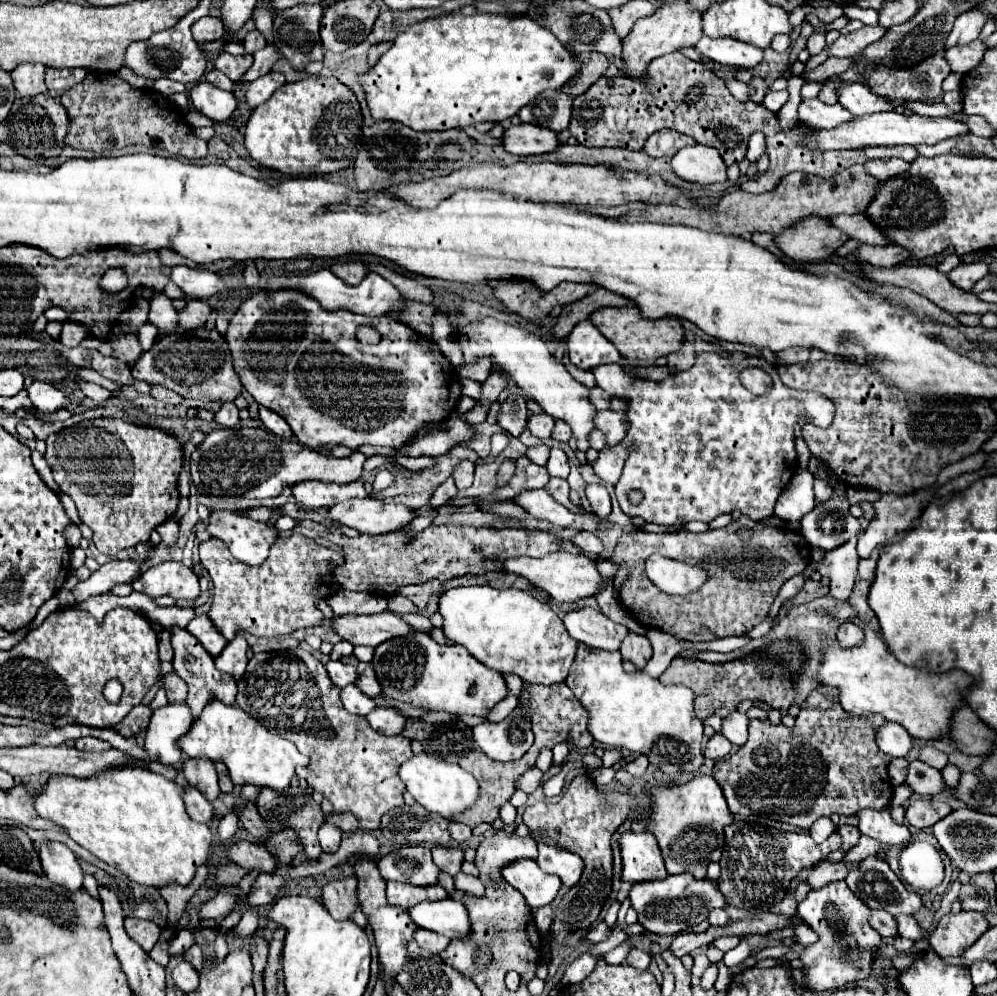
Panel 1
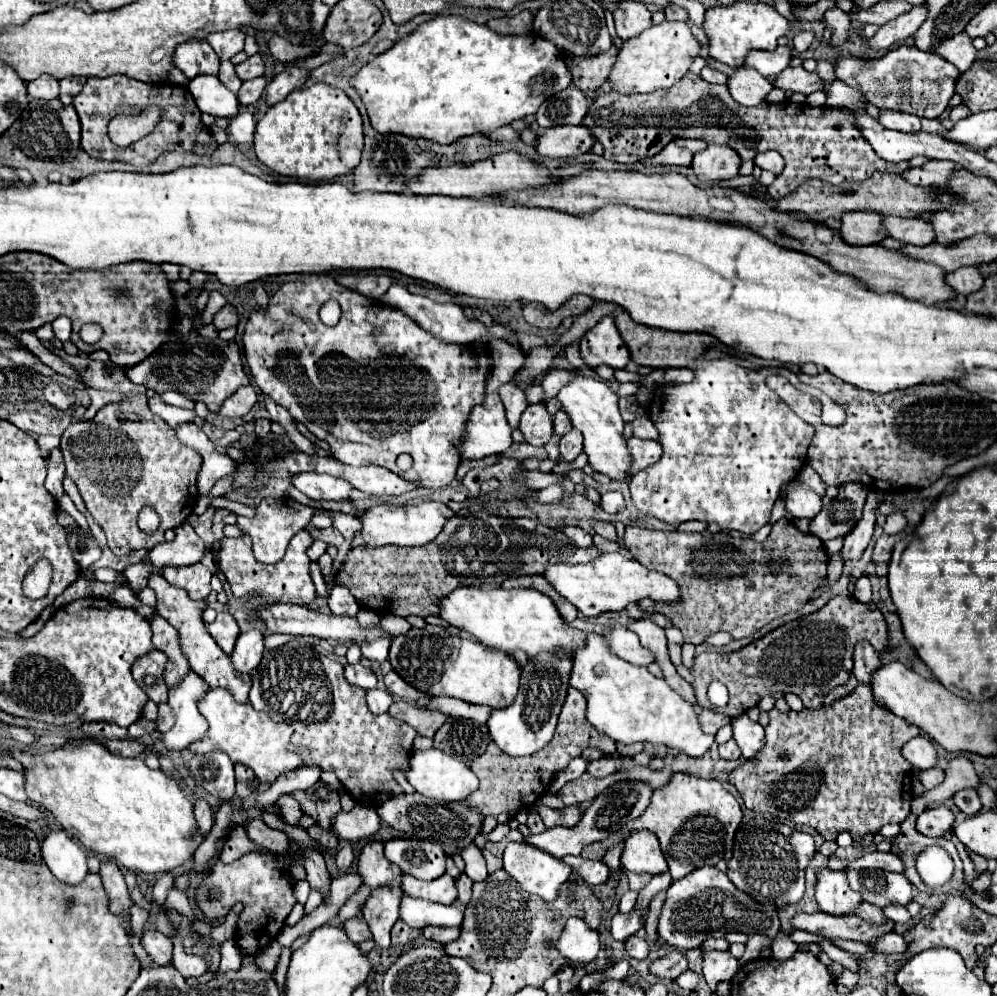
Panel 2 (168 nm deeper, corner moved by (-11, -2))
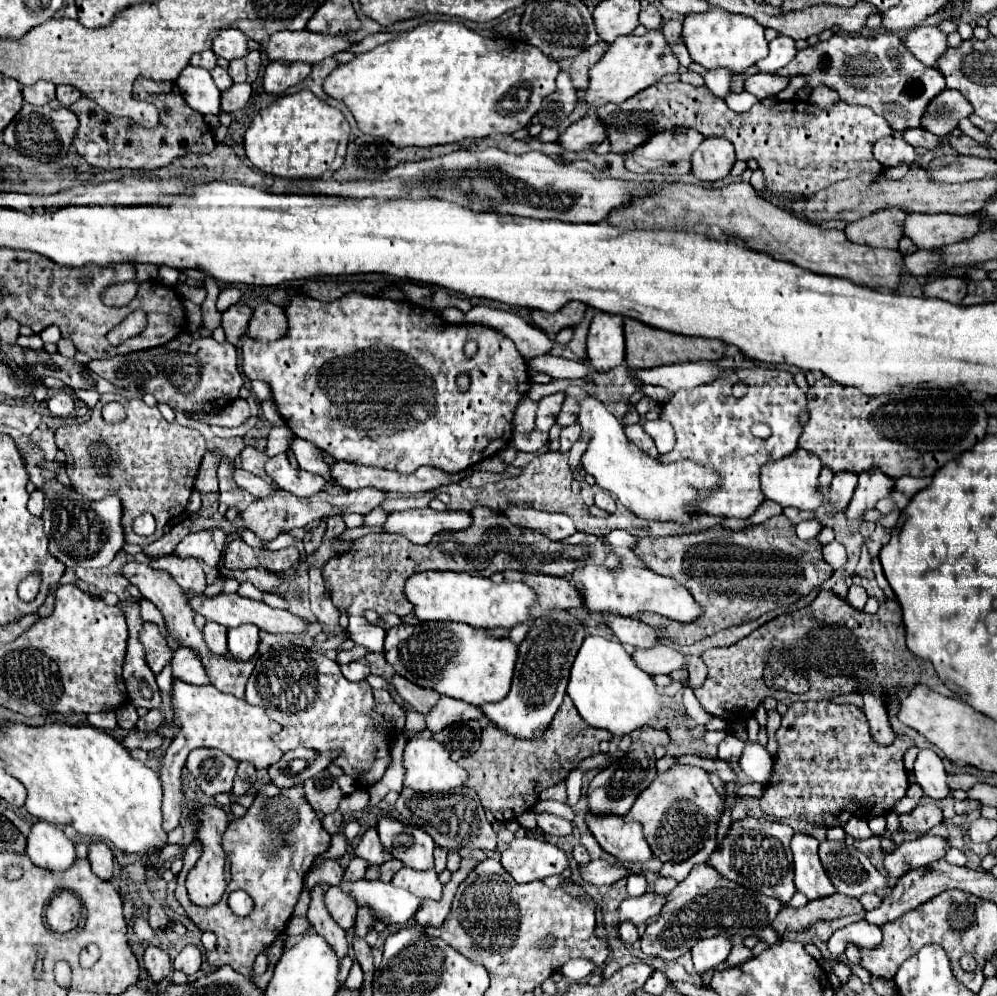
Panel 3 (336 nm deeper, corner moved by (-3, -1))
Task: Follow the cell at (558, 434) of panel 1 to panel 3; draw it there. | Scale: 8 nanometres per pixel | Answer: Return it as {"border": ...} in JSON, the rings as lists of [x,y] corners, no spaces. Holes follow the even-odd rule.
{"border":[[[579,423],[565,427],[565,429],[561,431],[561,439],[559,439],[559,441],[561,441],[561,451],[569,451],[571,445],[573,445],[579,437],[581,437],[581,427],[579,427]]]}

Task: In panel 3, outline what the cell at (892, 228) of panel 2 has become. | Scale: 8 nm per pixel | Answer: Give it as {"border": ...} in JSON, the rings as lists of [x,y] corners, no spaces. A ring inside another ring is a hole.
{"border":[[[911,213],[905,221],[905,235],[913,239],[919,249],[933,249],[957,243],[959,239],[969,239],[981,229],[981,219],[977,215],[927,215]]]}

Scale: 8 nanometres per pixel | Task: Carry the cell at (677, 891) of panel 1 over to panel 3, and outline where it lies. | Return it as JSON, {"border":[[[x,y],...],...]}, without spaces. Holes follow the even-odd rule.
{"border":[[[701,863],[695,865],[685,881],[681,881],[667,897],[667,905],[663,907],[659,919],[649,923],[641,937],[641,951],[645,955],[655,955],[663,961],[673,961],[683,953],[691,951],[695,941],[719,935],[719,933],[741,933],[741,935],[757,935],[761,941],[775,943],[777,933],[773,935],[771,921],[779,913],[781,903],[773,897],[747,889],[735,881],[723,879],[713,867]]]}

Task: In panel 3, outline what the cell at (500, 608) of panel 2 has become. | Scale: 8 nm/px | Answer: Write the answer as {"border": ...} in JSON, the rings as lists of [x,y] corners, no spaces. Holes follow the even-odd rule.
{"border":[[[423,571],[415,573],[407,579],[405,583],[405,597],[413,605],[413,615],[419,621],[463,621],[471,627],[477,629],[495,629],[495,627],[505,627],[513,629],[515,625],[523,623],[529,619],[531,605],[535,603],[535,593],[529,589],[525,583],[493,583],[487,577],[473,577],[467,573],[453,573],[453,571]]]}

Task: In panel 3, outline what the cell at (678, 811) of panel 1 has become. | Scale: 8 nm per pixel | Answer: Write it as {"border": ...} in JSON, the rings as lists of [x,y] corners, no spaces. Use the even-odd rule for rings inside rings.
{"border":[[[675,765],[667,773],[657,773],[651,787],[635,799],[635,807],[623,817],[625,821],[639,821],[643,825],[643,835],[653,851],[663,863],[685,861],[695,855],[705,839],[717,833],[717,823],[721,819],[723,799],[709,781],[709,775],[701,767]]]}

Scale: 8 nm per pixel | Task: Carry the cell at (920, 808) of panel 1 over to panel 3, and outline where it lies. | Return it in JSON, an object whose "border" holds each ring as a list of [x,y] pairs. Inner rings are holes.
{"border":[[[917,805],[911,813],[899,815],[901,831],[907,831],[907,833],[927,833],[941,821],[943,821],[943,815],[937,805]]]}

